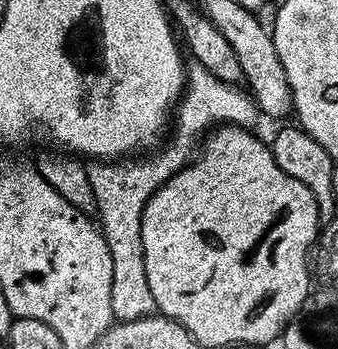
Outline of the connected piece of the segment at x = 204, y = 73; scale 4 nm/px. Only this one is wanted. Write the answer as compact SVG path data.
M189 63L185 89L177 103L172 124L176 137L151 154L139 158L120 158L115 162L92 162L87 165L98 227L110 246L110 259L114 266L110 285L113 321L142 319L157 311L150 282L146 282L146 254L142 250L142 214L146 202L150 202L150 198L165 182L174 178L174 174L192 163L208 131L226 124L254 130L258 128L258 122L261 123L260 109L245 91L240 90L235 85L220 81L204 66Z

